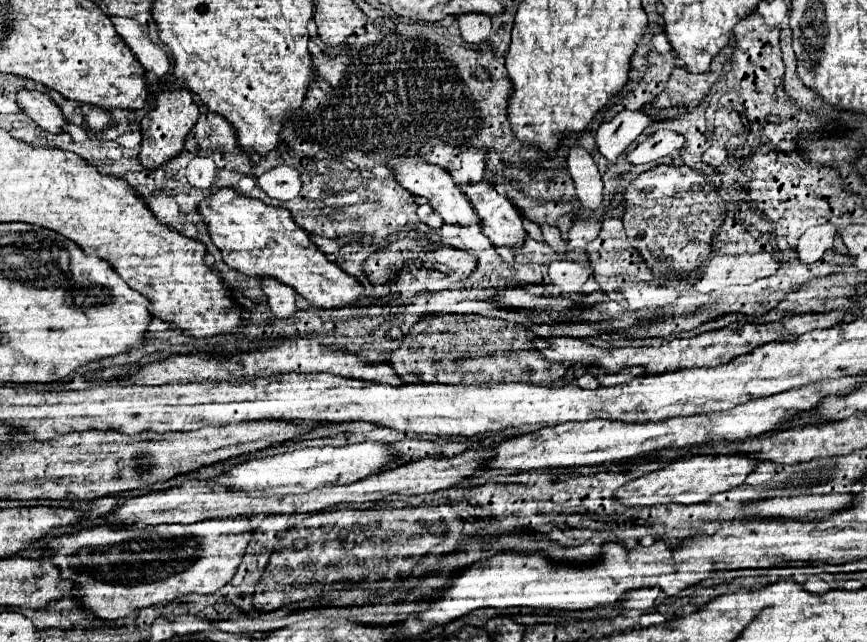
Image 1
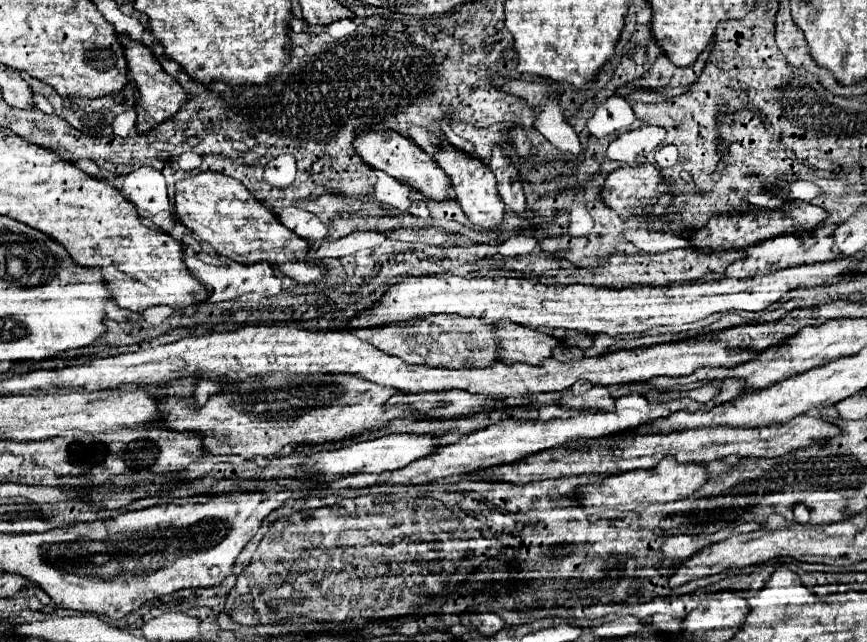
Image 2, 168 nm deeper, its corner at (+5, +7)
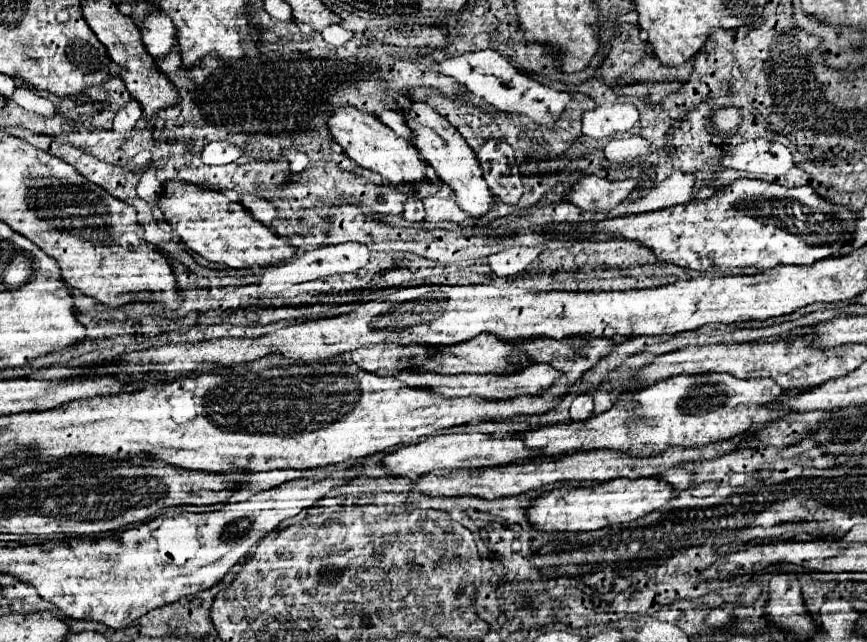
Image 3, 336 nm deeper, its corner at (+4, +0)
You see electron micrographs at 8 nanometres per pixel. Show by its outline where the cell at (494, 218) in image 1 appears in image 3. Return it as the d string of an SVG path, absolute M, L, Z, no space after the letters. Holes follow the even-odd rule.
M414 102L412 108L404 112L404 116L408 128L412 130L412 144L418 148L422 158L436 170L438 178L452 188L452 192L456 194L456 204L472 218L480 218L488 214L494 206L494 196L490 194L490 188L482 178L482 168L478 166L476 154L460 136L460 132L434 108L422 102Z

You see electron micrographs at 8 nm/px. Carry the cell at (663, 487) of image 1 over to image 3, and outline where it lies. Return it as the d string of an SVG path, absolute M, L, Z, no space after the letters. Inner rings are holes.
M616 478L596 486L580 486L580 488L562 486L552 492L544 492L528 504L526 516L534 524L534 528L544 532L598 530L604 528L606 524L612 526L612 524L624 524L624 522L634 522L638 518L644 518L646 514L668 504L670 498L674 498L676 494L678 490L672 484L664 482L662 478L642 478L642 480Z

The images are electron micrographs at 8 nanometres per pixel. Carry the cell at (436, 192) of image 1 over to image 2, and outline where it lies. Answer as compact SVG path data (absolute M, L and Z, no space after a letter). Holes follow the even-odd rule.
M361 131L353 139L353 147L355 147L357 155L369 167L383 171L389 177L395 177L397 181L409 185L411 189L425 193L433 201L445 201L445 199L449 199L449 195L447 195L449 177L445 175L445 171L441 167L437 167L437 163L433 161L433 157L429 157L411 139L399 135L397 131Z

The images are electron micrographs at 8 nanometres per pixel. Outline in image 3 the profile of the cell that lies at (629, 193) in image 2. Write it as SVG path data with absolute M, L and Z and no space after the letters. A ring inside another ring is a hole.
M582 176L566 194L568 202L576 204L588 212L610 212L620 202L624 202L642 182L642 178L626 178L626 180L606 180L600 176Z

